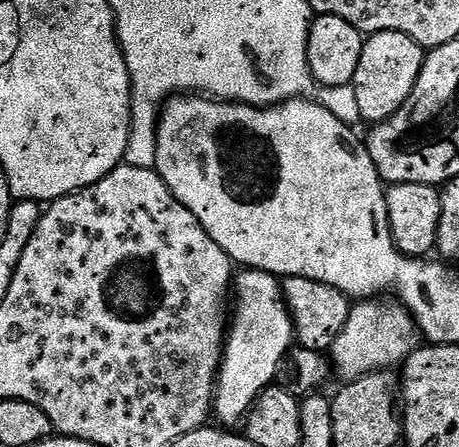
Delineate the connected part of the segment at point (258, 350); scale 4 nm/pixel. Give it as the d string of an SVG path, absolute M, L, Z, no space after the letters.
M242 270L235 279L235 310L227 331L221 372L217 375L215 419L218 424L233 429L248 416L253 402L274 386L277 370L294 343L293 316L285 303L282 280L266 271Z

